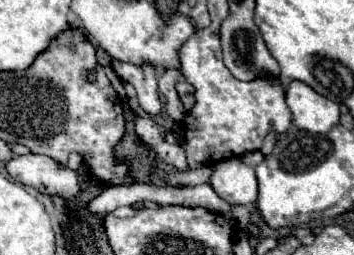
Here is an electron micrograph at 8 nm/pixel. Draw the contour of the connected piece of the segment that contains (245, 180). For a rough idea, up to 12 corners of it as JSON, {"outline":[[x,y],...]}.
{"outline":[[237,158],[215,164],[211,186],[231,204],[257,200],[255,170]]}

